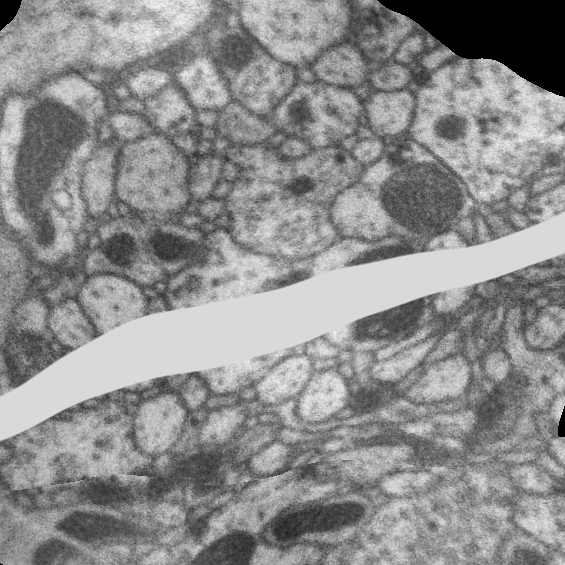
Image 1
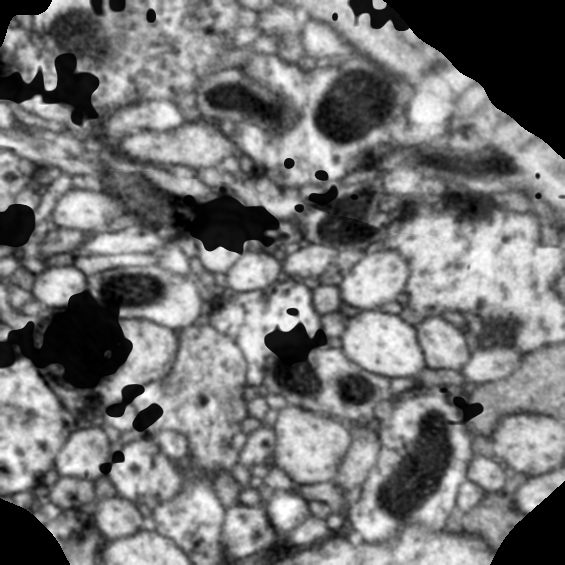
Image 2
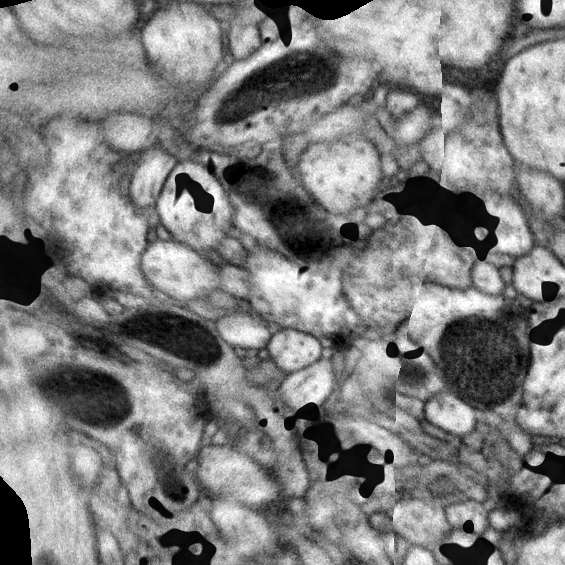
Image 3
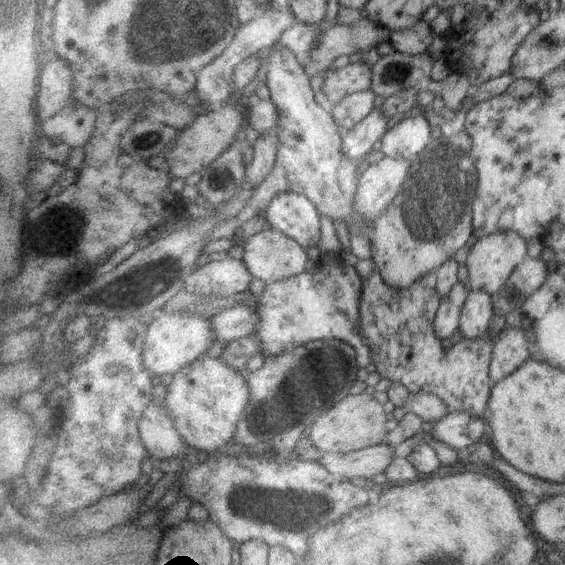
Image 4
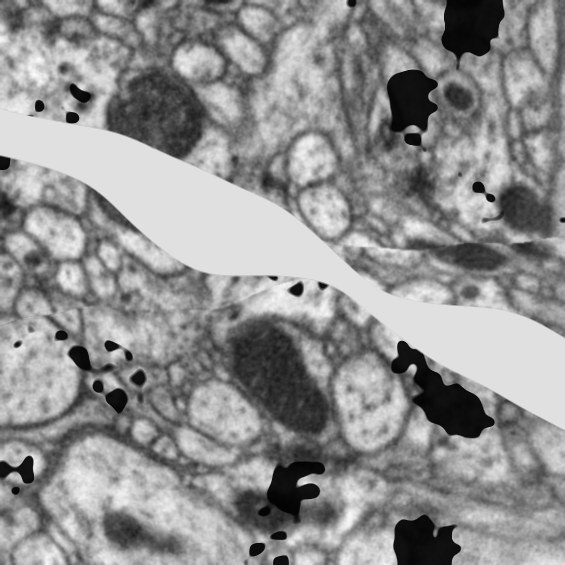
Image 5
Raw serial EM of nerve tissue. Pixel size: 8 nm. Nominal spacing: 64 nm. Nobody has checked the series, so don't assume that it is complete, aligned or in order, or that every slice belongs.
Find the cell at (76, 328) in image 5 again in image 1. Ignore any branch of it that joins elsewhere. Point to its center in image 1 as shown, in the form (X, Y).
(344, 67)

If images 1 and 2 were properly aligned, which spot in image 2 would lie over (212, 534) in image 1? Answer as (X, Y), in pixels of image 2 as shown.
(359, 148)

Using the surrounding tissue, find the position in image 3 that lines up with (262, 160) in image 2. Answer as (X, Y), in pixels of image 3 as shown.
(196, 424)

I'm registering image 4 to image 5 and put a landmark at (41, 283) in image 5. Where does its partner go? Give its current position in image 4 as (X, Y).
(503, 322)

